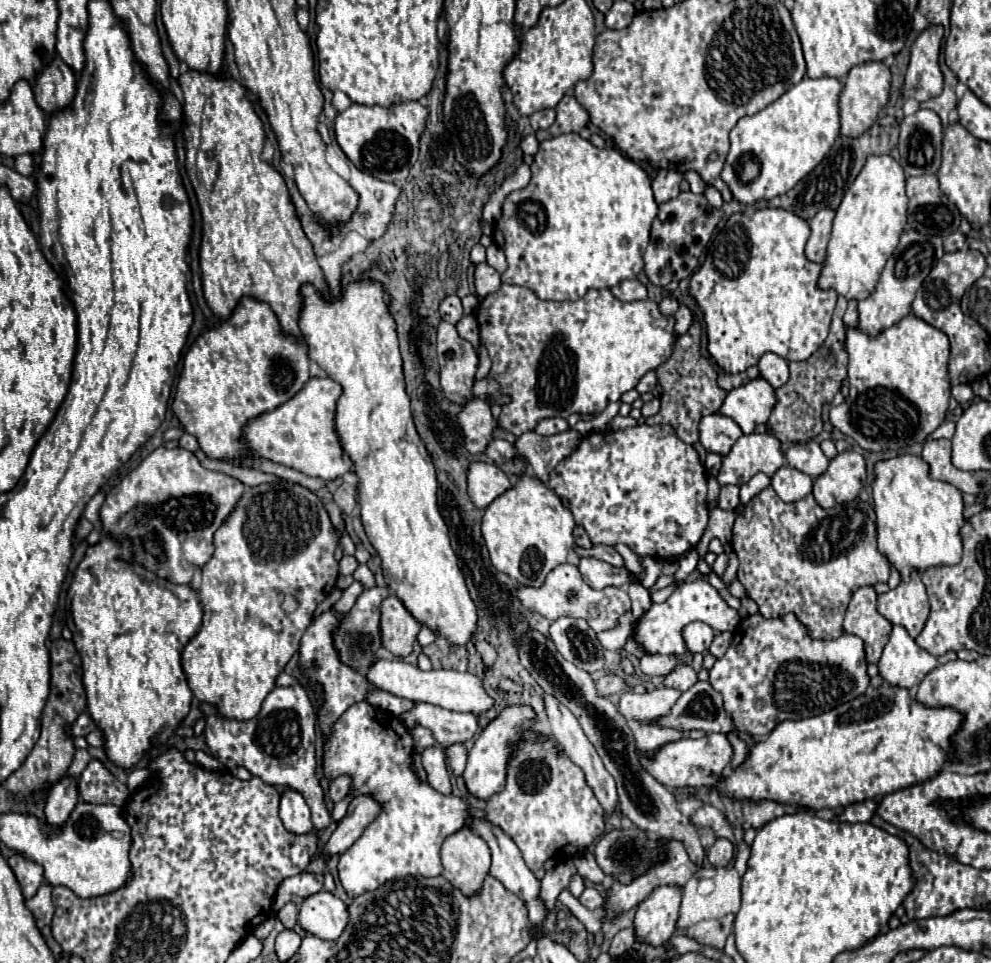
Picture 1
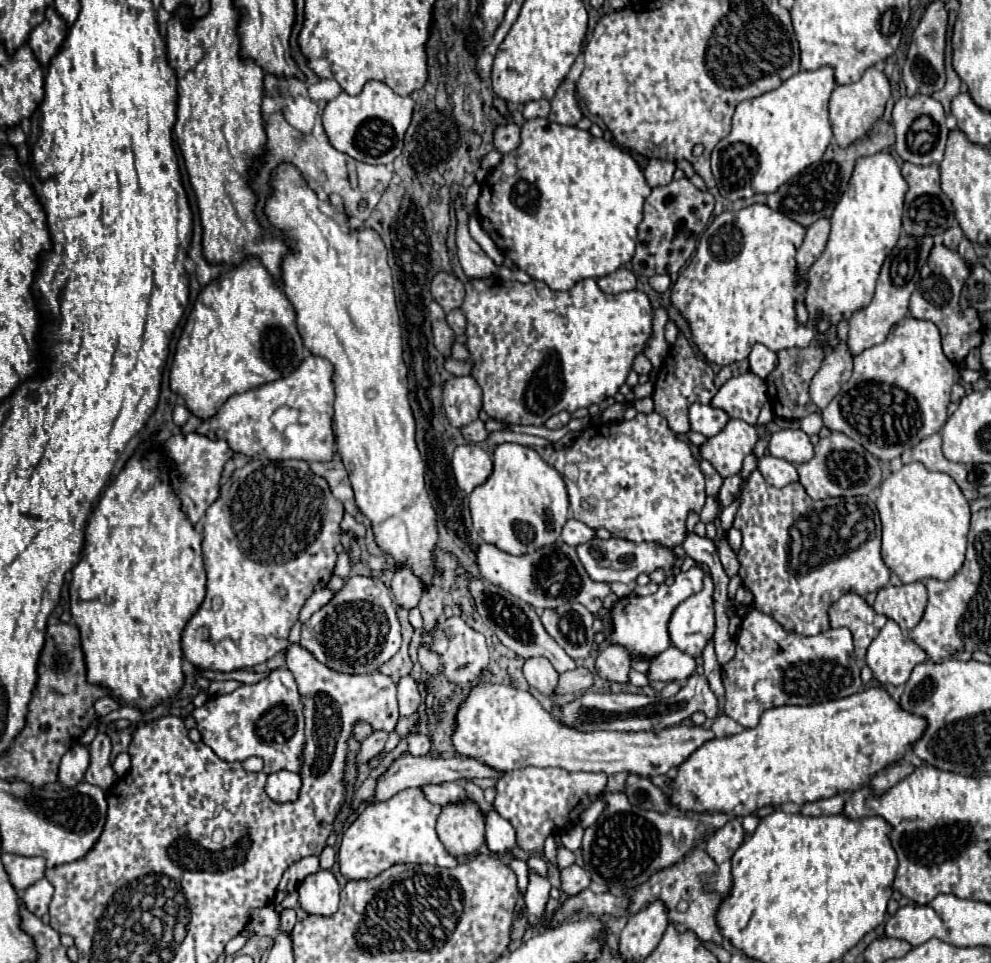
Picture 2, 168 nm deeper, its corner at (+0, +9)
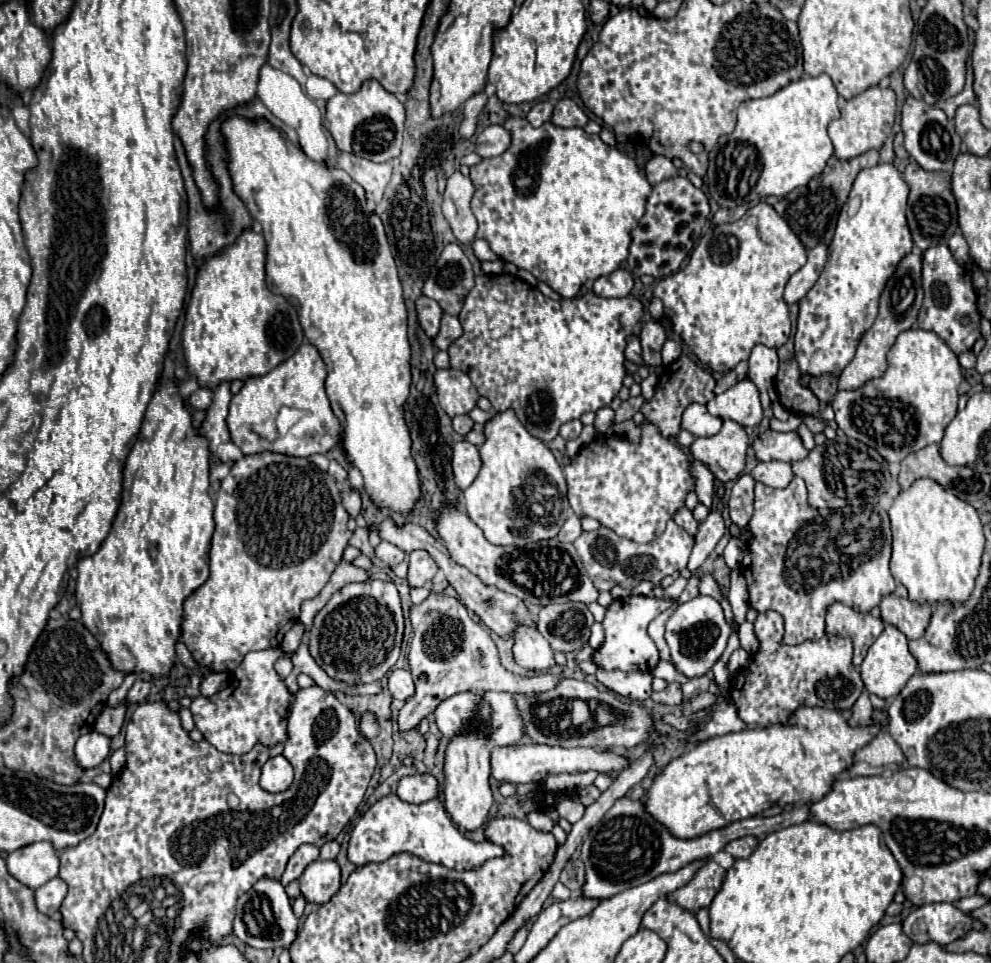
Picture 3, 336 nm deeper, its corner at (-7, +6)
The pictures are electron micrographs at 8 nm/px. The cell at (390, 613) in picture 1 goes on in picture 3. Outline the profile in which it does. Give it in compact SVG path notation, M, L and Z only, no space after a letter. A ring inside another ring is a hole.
M412 551L410 553L410 569L408 569L408 585L410 587L424 587L436 575L436 563L426 551Z

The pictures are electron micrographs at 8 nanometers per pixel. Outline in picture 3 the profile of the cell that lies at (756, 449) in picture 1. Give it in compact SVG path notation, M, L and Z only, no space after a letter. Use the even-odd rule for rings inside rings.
M730 419L724 421L720 433L712 437L700 437L690 445L692 457L706 463L718 481L736 481L740 477L746 465L748 449L748 433Z

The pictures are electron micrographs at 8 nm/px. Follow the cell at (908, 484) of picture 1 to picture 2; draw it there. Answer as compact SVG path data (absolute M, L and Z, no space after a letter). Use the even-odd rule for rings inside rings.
M905 464L881 484L877 510L883 524L883 560L903 584L925 578L951 580L965 562L969 532L969 502L951 476L929 472L923 464Z

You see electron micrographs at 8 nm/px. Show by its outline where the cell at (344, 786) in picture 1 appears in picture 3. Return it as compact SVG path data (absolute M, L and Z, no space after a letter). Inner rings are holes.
M430 593L430 597L422 603L422 605L412 605L412 629L414 629L414 637L410 643L410 653L408 653L408 663L410 663L410 671L416 683L416 693L406 701L406 705L400 709L398 715L398 727L402 733L414 729L424 717L428 717L430 713L436 711L436 707L462 691L508 691L508 693L520 693L520 695L540 695L544 691L550 691L552 687L556 687L556 683L560 683L560 679L564 675L556 675L556 673L548 673L548 675L532 675L532 677L522 677L516 675L508 669L502 667L500 657L498 657L498 649L496 643L492 641L490 633L480 627L478 623L472 621L472 617L468 615L466 607L456 599L456 597L446 597L442 595L434 595Z

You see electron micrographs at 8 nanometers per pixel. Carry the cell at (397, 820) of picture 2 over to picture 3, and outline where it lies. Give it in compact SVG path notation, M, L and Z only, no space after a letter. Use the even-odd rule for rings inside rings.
M390 793L376 801L356 823L348 843L348 861L356 867L368 863L380 863L398 853L412 853L428 863L438 863L448 869L464 871L480 867L486 859L508 855L504 847L484 841L472 843L466 839L448 819L442 799L432 799L420 805L404 803L396 793Z

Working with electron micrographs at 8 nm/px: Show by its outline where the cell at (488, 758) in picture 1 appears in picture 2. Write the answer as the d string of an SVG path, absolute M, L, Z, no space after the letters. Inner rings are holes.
M481 682L471 686L467 698L461 702L455 716L455 730L451 740L459 754L477 756L477 760L501 772L519 770L525 766L559 766L565 770L585 770L605 774L631 772L641 776L659 776L667 774L671 768L677 768L707 740L713 740L713 732L701 726L671 726L663 728L661 732L577 732L573 728L557 724L555 716L547 712L529 692L505 684Z

